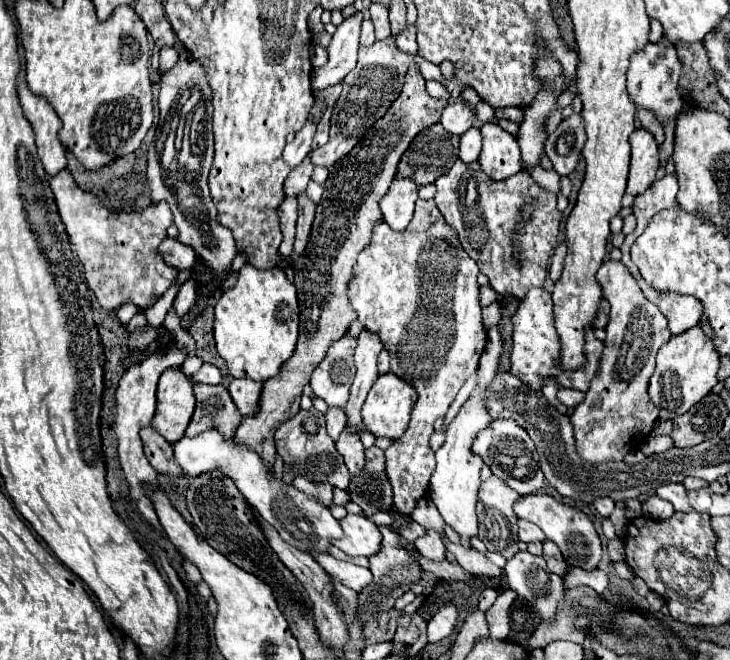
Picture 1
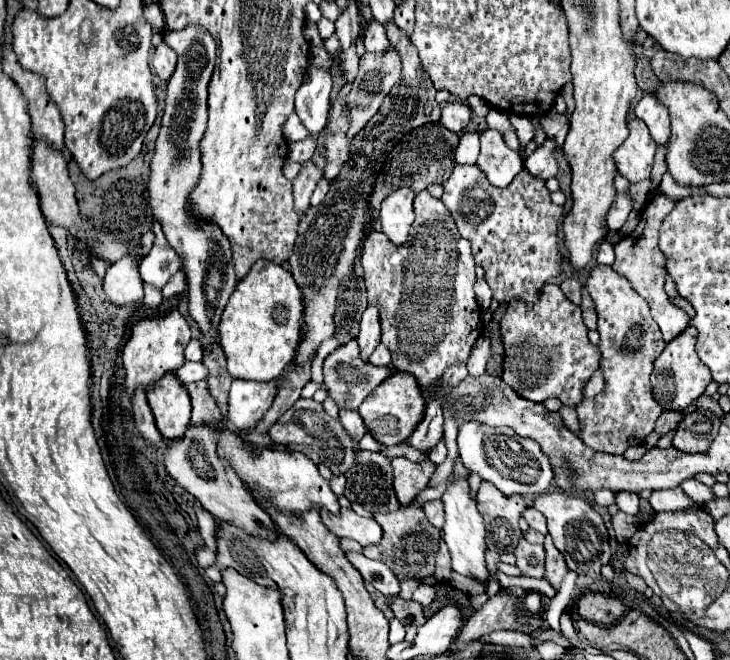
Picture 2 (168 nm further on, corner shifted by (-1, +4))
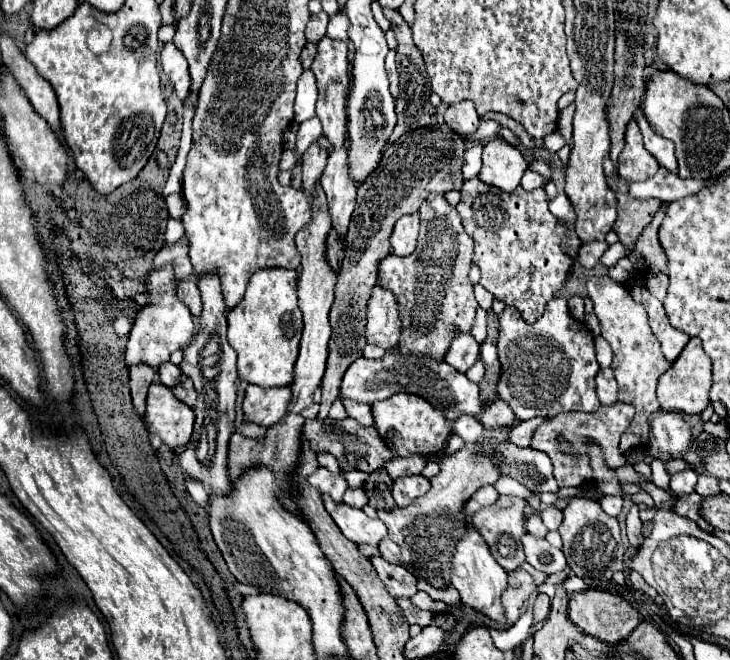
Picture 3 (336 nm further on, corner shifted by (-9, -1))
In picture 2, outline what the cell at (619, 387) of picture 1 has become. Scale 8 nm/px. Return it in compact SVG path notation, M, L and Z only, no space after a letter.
M595 266L591 270L591 276L587 280L587 290L595 302L597 308L597 316L599 316L599 334L601 334L601 342L599 342L599 350L601 350L601 374L605 378L605 388L601 394L597 394L595 398L587 398L577 406L577 414L579 414L579 438L593 450L597 452L609 452L609 454L621 454L621 446L617 442L623 442L623 452L629 446L639 446L643 444L645 436L651 434L655 420L659 418L659 414L663 412L661 406L655 402L653 394L651 394L651 372L653 372L653 362L655 358L663 352L665 348L665 340L661 338L661 330L655 324L653 316L651 316L651 308L647 304L645 298L641 298L631 282L627 278L623 278L621 274L617 274L611 266Z

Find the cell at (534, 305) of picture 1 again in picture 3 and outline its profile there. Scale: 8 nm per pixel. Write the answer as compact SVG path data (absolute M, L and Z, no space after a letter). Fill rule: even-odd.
M551 299L543 317L535 321L535 325L525 323L515 307L505 307L505 311L499 315L497 349L501 361L497 397L513 409L513 415L519 421L541 415L555 417L569 411L591 413L601 407L599 399L595 397L599 363L595 359L593 337L571 317L567 299ZM565 359L569 365L565 365Z

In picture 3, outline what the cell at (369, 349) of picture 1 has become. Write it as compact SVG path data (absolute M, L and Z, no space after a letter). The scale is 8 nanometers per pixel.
M375 283L371 297L367 301L367 323L365 339L381 349L397 347L401 335L401 319L395 295L387 291L381 283Z

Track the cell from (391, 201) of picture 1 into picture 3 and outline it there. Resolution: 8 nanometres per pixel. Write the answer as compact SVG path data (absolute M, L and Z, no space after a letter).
M419 213L405 215L395 223L395 229L391 233L391 249L399 257L407 257L415 251L419 235Z

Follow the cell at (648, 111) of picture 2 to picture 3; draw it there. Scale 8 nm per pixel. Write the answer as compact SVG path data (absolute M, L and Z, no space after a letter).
M639 117L637 119L639 129L643 133L643 141L645 141L645 149L659 161L661 167L665 167L671 173L677 173L677 159L675 159L675 147L671 141L655 135L655 131L651 131L651 125Z

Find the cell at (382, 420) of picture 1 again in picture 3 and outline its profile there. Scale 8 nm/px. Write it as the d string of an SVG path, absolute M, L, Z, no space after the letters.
M399 393L393 395L391 399L373 403L373 419L381 439L387 443L387 447L391 447L391 451L395 451L397 457L409 457L409 455L439 457L447 447L449 435L453 433L453 427L445 419L443 411L431 407L431 403L419 399L419 395Z

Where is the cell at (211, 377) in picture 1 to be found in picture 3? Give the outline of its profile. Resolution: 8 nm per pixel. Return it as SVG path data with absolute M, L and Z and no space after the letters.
M161 363L159 369L157 369L157 375L159 375L159 381L161 385L165 387L175 387L175 379L179 379L183 373L179 371L179 365L173 365L173 363Z

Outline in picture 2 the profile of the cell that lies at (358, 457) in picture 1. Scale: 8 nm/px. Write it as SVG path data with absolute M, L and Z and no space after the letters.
M341 410L339 420L341 420L341 424L343 424L345 432L353 438L355 448L359 450L359 440L361 440L361 438L363 438L363 434L367 432L367 430L365 430L365 426L363 426L361 416L359 416L357 412L353 412L353 410Z

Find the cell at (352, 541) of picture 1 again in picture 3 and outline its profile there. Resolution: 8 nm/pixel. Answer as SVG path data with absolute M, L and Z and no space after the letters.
M321 495L327 513L333 517L341 533L353 543L369 543L379 545L379 541L387 535L387 527L373 517L367 517L361 509L349 507L347 503L333 503L329 495Z

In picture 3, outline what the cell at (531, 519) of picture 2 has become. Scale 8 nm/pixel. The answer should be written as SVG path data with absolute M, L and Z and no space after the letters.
M551 505L551 507L545 507L545 509L541 511L541 517L543 517L545 527L553 531L553 529L559 529L559 525L561 525L561 521L563 521L563 511Z

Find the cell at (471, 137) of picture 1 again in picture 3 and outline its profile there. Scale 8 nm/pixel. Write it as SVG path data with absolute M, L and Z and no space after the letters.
M475 143L473 147L469 147L465 151L465 157L463 157L463 179L473 179L479 175L479 167L481 167L481 149L483 145L481 143Z

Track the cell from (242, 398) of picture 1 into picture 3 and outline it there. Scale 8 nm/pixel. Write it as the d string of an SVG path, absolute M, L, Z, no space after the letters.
M249 385L243 401L245 419L263 427L271 427L285 415L289 401L291 401L289 387L265 389L259 385Z

